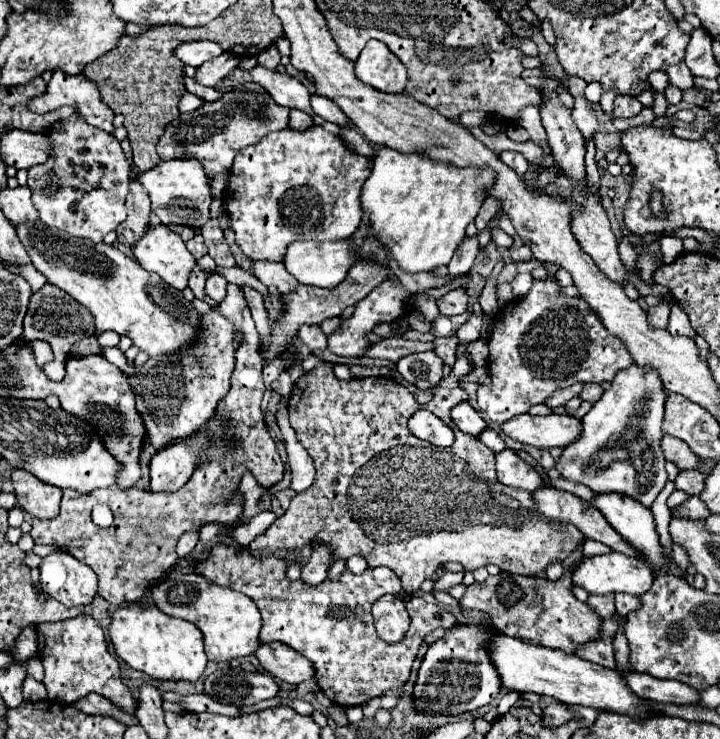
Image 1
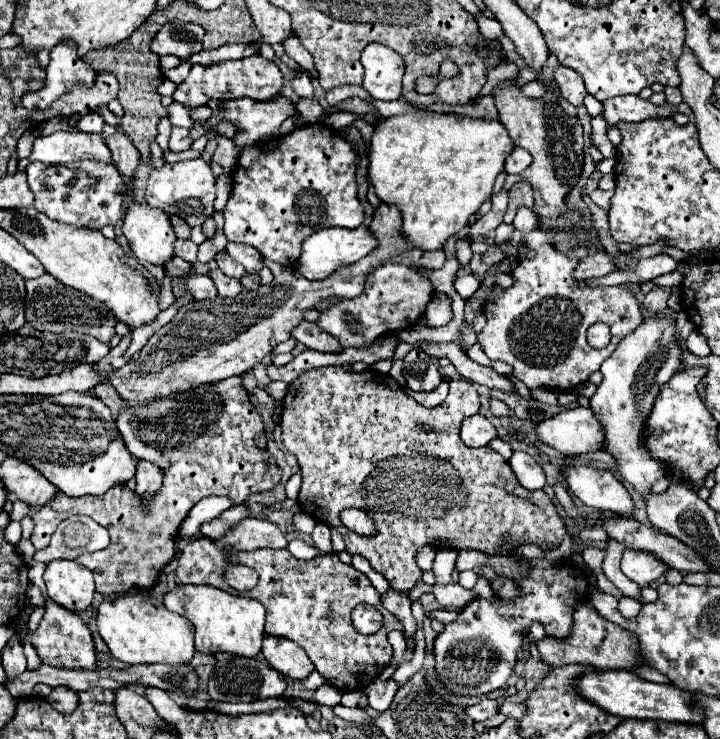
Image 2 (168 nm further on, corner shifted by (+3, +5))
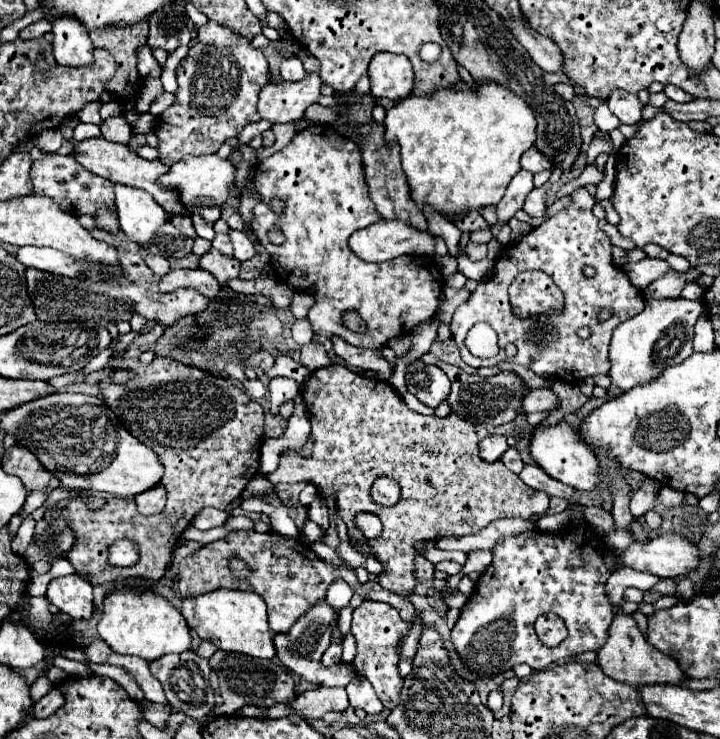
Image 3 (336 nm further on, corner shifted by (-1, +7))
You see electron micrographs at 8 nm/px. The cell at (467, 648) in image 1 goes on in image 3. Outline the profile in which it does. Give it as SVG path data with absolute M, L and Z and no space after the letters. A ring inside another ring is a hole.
M569 526L561 534L549 534L539 538L525 538L525 536L501 538L493 548L491 566L479 578L475 592L461 608L461 616L455 628L451 630L451 642L455 650L461 652L463 656L461 660L465 662L465 666L483 678L493 678L497 674L511 670L515 664L521 662L529 664L533 670L541 670L547 668L551 662L569 658L579 652L597 650L599 646L603 646L607 638L607 626L613 620L611 614L613 604L605 594L605 582L611 572L605 568L603 558L599 556L601 546L603 542L587 526ZM549 612L557 614L565 622L569 632L569 636L555 648L545 646L535 632L535 620L541 614L549 614Z

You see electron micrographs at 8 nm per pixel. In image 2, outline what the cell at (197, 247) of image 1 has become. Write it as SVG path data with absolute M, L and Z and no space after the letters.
M175 240L175 256L187 260L187 262L195 262L197 260L197 244L193 240Z

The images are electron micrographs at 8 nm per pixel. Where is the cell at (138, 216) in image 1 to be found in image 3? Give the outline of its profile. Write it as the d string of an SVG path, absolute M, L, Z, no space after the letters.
M111 116L103 120L101 132L103 132L103 138L109 142L121 142L125 146L129 146L131 142L131 126L121 116Z

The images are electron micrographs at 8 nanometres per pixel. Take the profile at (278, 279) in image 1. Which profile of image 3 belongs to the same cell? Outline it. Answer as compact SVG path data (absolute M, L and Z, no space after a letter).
M231 230L229 236L231 236L231 242L233 242L235 258L237 258L239 262L245 262L245 260L249 260L249 258L255 256L255 246L253 246L253 242L251 242L251 238L249 238L247 234Z

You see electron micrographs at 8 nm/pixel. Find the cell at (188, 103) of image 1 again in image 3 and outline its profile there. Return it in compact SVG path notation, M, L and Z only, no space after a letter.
M165 92L165 94L161 94L161 96L151 104L149 112L151 112L153 116L159 116L163 110L167 110L169 106L173 106L173 102L175 102L175 96L169 94L169 92Z

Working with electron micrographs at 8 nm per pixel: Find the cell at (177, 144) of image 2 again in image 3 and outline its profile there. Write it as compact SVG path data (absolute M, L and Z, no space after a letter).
M209 22L207 26L199 28L199 42L189 50L189 56L179 62L177 82L179 90L175 94L175 104L159 116L161 124L155 126L155 134L159 136L159 158L167 166L179 162L185 154L215 154L225 142L225 138L237 136L247 122L257 122L259 90L271 82L271 70L261 50L253 48L245 38L231 34L231 30L225 30L223 26Z

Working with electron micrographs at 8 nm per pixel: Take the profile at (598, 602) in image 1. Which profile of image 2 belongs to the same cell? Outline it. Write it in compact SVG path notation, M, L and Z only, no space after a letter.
M607 540L607 550L605 550L605 558L603 558L603 572L625 596L631 596L633 600L643 602L641 588L635 582L631 582L619 568L619 560L621 560L623 552L625 552L625 548L615 544L615 540Z

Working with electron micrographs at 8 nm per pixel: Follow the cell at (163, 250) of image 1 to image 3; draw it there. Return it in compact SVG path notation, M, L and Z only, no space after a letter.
M115 184L115 204L121 230L127 238L145 250L151 248L157 230L167 224L169 214L147 192L123 184Z

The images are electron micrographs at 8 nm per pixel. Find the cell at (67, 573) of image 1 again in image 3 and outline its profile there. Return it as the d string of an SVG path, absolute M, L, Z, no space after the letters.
M79 574L61 576L49 582L47 598L73 620L89 620L93 614L93 586Z

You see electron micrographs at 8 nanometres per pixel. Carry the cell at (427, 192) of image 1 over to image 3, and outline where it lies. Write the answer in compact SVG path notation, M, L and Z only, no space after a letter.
M461 82L455 90L437 90L433 96L413 96L409 94L405 100L401 100L397 106L393 106L391 110L387 110L387 118L385 118L385 140L389 144L399 144L401 146L401 162L403 162L403 170L407 174L407 184L409 184L409 190L411 190L411 198L413 202L425 210L427 206L431 210L435 210L439 216L443 216L445 220L453 222L455 218L461 218L465 216L467 212L471 210L479 210L483 206L489 206L489 204L497 204L499 198L503 196L503 190L507 188L507 182L513 178L515 172L519 172L519 158L525 150L529 150L535 142L535 128L537 128L537 122L535 122L535 116L533 116L533 110L519 98L515 96L511 90L503 88L503 86L495 86L493 82L479 82L479 90L473 92L465 82Z

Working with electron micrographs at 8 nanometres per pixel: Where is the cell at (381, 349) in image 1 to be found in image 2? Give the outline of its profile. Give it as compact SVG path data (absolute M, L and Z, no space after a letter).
M429 342L425 348L423 348L425 354L433 356L433 358L449 358L451 364L457 368L457 372L467 378L469 382L477 382L477 384L483 384L487 388L495 388L495 390L501 390L501 392L513 392L513 384L497 374L495 370L487 368L487 366L481 366L481 364L475 364L473 360L469 360L467 354L463 354L459 350L457 344L437 344L437 342Z

